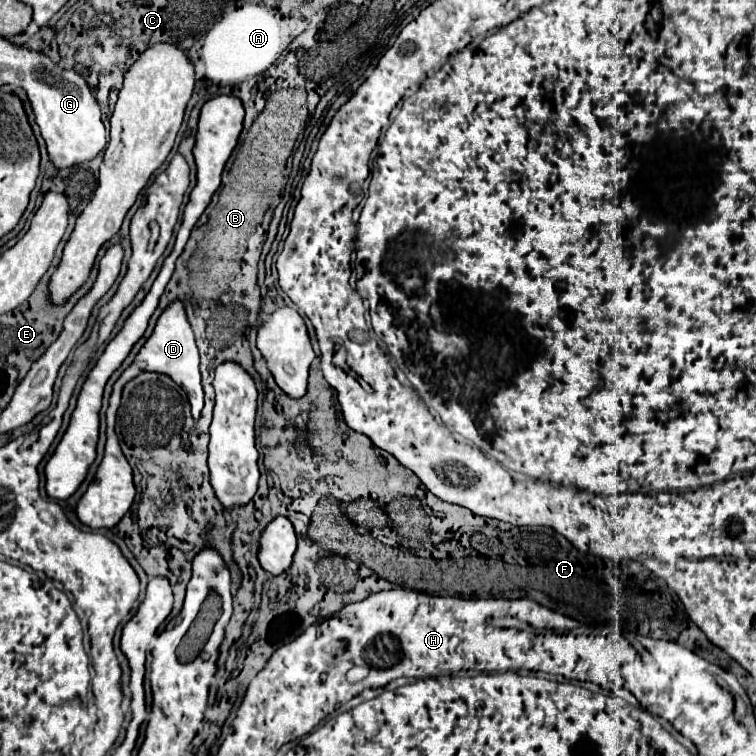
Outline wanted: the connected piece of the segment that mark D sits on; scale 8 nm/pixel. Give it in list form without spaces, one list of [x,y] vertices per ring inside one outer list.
[[[176,299],[174,303],[170,303],[162,315],[158,317],[158,323],[154,327],[154,333],[150,335],[150,339],[144,343],[144,347],[138,351],[134,363],[130,367],[124,369],[124,373],[120,375],[120,379],[114,383],[114,391],[110,395],[110,407],[108,407],[108,413],[106,417],[116,417],[116,409],[120,405],[120,395],[122,395],[122,387],[134,379],[136,375],[140,375],[142,371],[156,371],[156,373],[166,373],[170,375],[186,393],[188,393],[188,399],[190,399],[190,405],[192,405],[192,417],[194,421],[198,421],[200,417],[200,411],[202,411],[202,405],[204,405],[204,391],[202,391],[202,385],[200,385],[200,371],[198,371],[198,349],[196,349],[196,341],[194,341],[194,331],[190,327],[190,321],[186,317],[186,309],[184,309],[184,303],[180,299]]]

